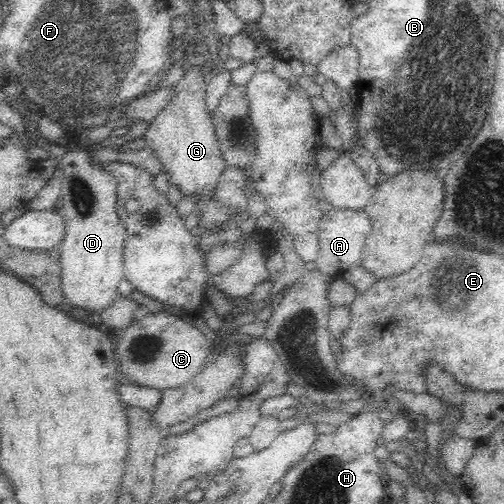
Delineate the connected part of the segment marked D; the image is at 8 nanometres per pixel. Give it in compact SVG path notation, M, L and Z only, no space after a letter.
M72 150L60 160L63 183L58 214L63 219L65 234L60 249L62 303L97 312L106 310L118 295L120 282L125 279L123 252L127 238L117 210L116 179L90 162L91 150Z

